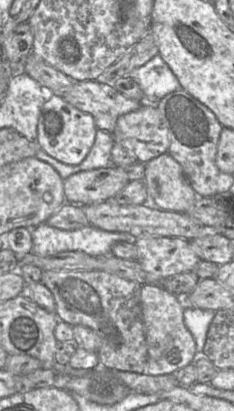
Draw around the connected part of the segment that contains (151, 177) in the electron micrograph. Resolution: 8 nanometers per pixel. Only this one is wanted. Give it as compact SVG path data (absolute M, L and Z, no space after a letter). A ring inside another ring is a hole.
M164 153L144 165L148 207L186 213L194 205L198 195L180 164L170 154Z

